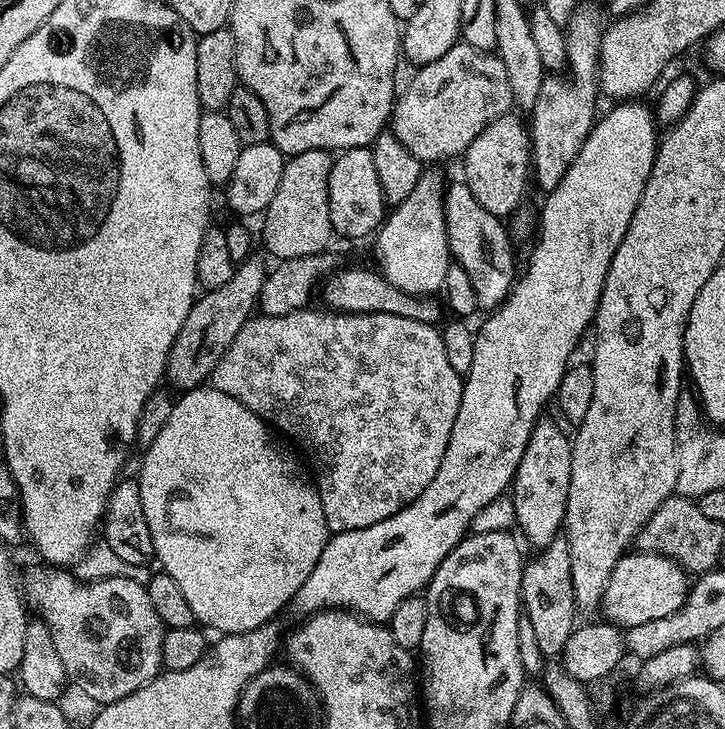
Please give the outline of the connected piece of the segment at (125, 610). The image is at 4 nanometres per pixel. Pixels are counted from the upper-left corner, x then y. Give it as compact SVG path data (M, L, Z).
M39 567L40 568L30 569L28 577L23 577L22 592L26 597L27 603L30 605L31 611L35 613L39 619L43 620L48 628L48 638L51 647L54 649L55 659L62 662L62 666L66 670L69 681L71 681L73 685L77 684L77 686L80 687L90 699L97 700L97 705L103 706L105 704L112 704L115 700L126 698L126 694L134 694L134 690L138 690L144 684L149 684L155 676L160 675L162 671L162 640L166 629L163 622L158 618L158 614L154 610L154 605L150 602L150 594L145 585L131 581L130 578L122 576L108 577L105 580L84 583L77 579L71 571L65 570L63 567Z

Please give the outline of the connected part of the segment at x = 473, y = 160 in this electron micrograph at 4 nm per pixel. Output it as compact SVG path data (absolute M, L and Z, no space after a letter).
M516 114L499 116L490 122L470 142L470 146L465 150L462 163L464 163L463 183L470 186L474 198L490 210L490 214L501 218L511 217L525 203L524 195L530 188L530 177L532 176L532 138L529 129Z

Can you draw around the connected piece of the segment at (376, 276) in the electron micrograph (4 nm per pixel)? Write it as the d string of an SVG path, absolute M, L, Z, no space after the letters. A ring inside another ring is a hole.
M375 267L344 268L341 272L339 270L333 271L323 281L323 288L324 300L328 303L325 305L334 312L398 314L402 318L414 318L414 322L422 322L433 326L439 325L446 316L445 305L435 295L415 296L414 294L406 294L404 290L398 290L398 286L394 286L387 278L380 275Z

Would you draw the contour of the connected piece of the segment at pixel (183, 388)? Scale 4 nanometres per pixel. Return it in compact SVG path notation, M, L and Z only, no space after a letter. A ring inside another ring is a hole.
M249 256L237 267L230 282L197 295L190 314L186 314L186 322L182 322L182 330L178 330L178 338L174 338L174 346L168 359L167 383L170 382L174 387L180 388L181 393L201 387L211 377L218 362L222 362L222 354L230 350L230 342L234 342L238 330L242 330L244 323L252 319L257 311L266 275L265 257L261 256Z

